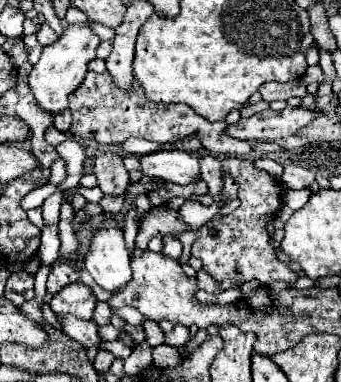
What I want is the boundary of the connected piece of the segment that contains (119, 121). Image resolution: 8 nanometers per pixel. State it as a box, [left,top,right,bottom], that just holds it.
[70,70,252,156]

